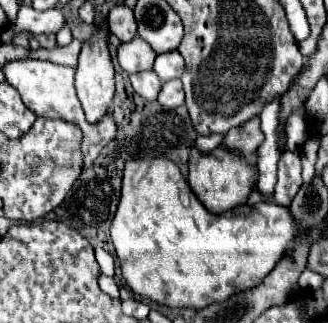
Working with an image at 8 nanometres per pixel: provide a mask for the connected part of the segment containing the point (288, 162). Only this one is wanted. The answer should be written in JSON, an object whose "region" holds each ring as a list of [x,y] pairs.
{"region":[[[286,150],[278,162],[278,184],[274,192],[274,202],[280,206],[288,206],[296,196],[300,184],[302,184],[300,156]]]}

